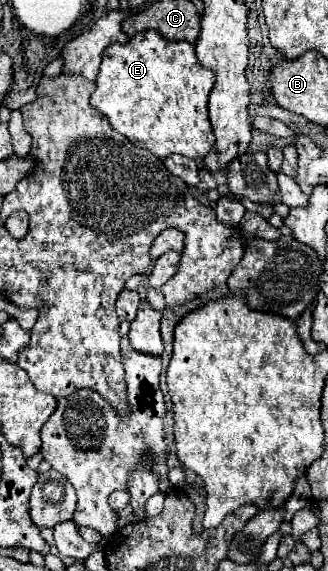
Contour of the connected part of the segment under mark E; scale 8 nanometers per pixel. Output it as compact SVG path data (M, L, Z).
M148 29L134 35L124 45L110 45L102 53L102 65L96 79L96 91L92 93L92 107L108 117L112 127L122 133L130 143L152 151L158 159L166 159L174 153L182 153L190 159L202 159L214 147L216 139L212 135L208 119L208 95L216 83L212 71L202 69L194 45L188 41L166 41L156 31Z

